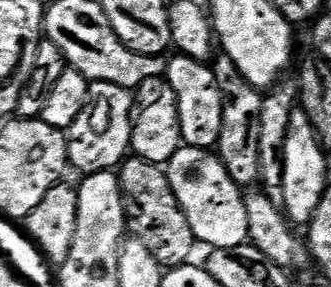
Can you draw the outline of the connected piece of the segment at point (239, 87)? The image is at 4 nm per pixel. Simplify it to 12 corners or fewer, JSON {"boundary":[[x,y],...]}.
{"boundary":[[228,55],[212,69],[224,102],[216,153],[240,188],[261,172],[263,95]]}

